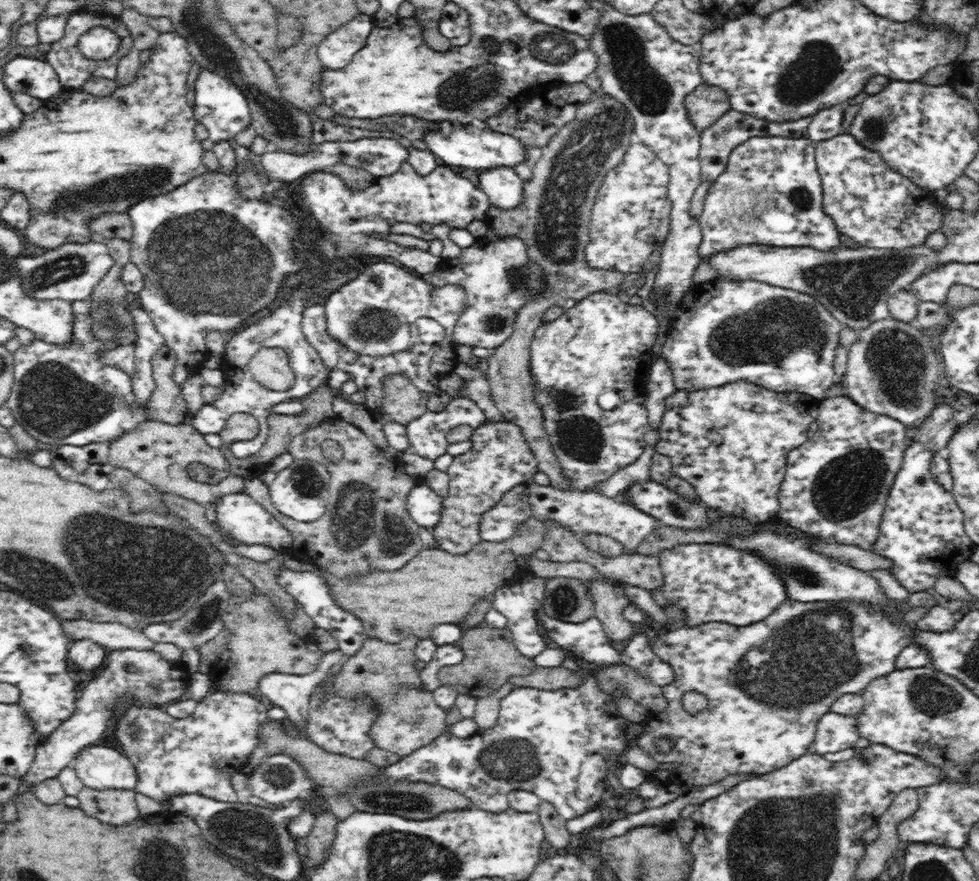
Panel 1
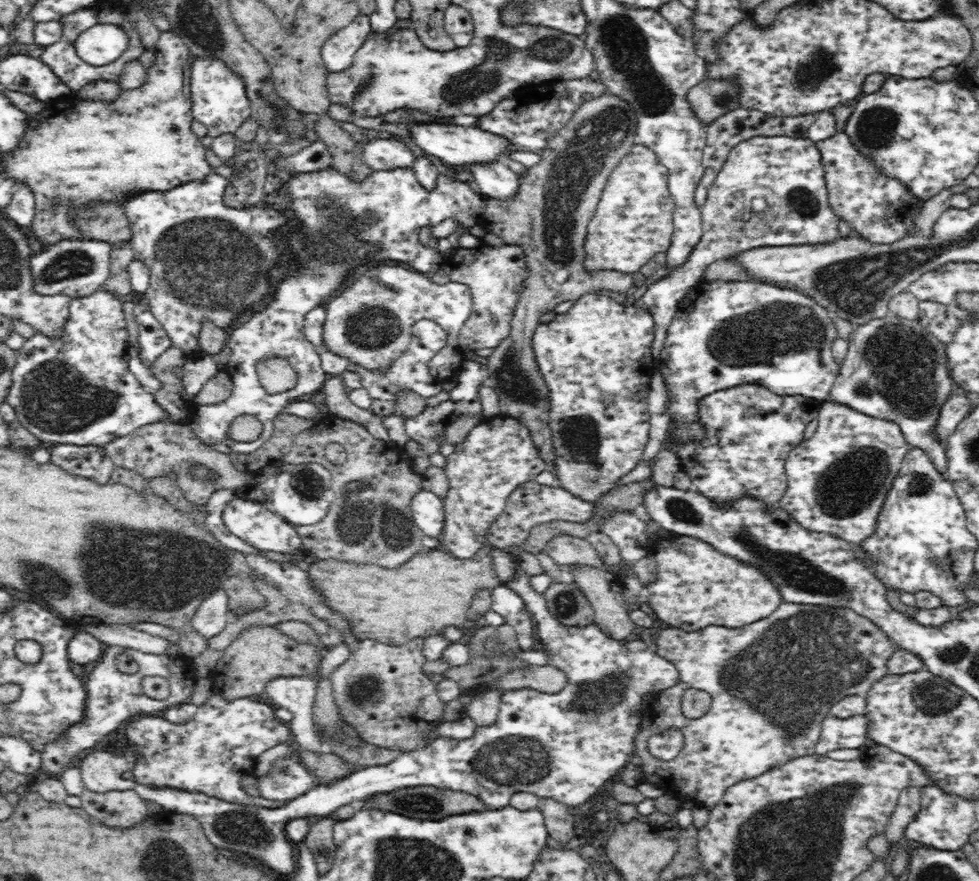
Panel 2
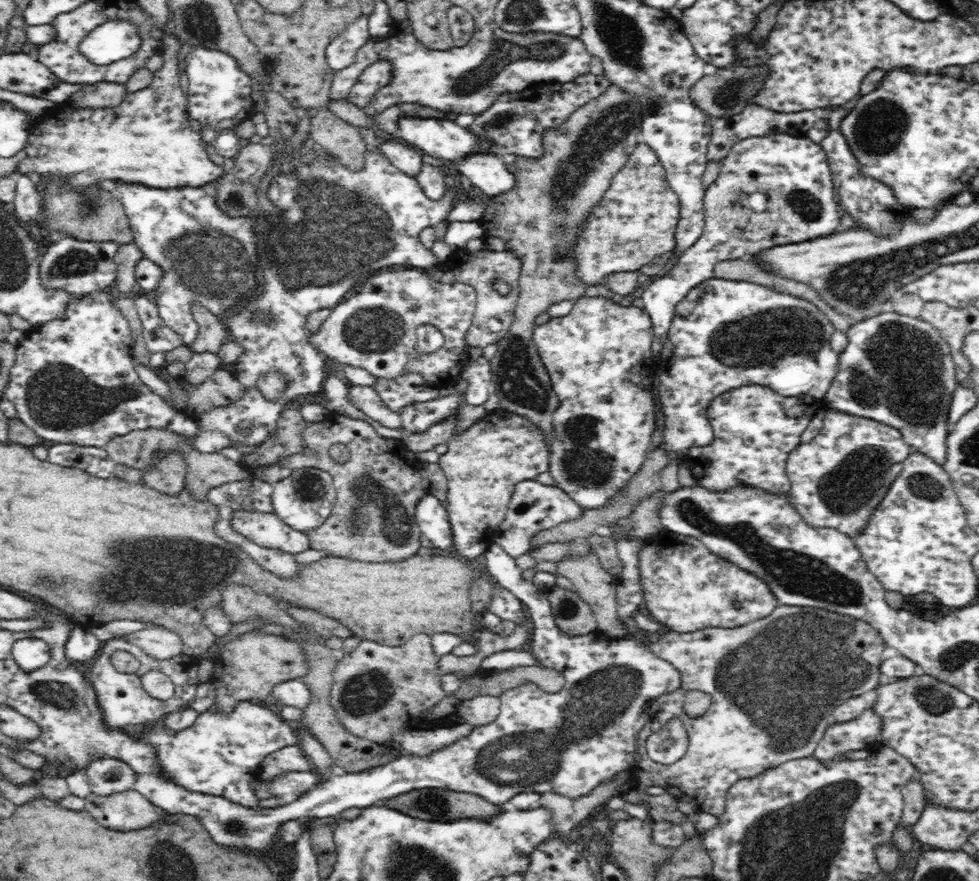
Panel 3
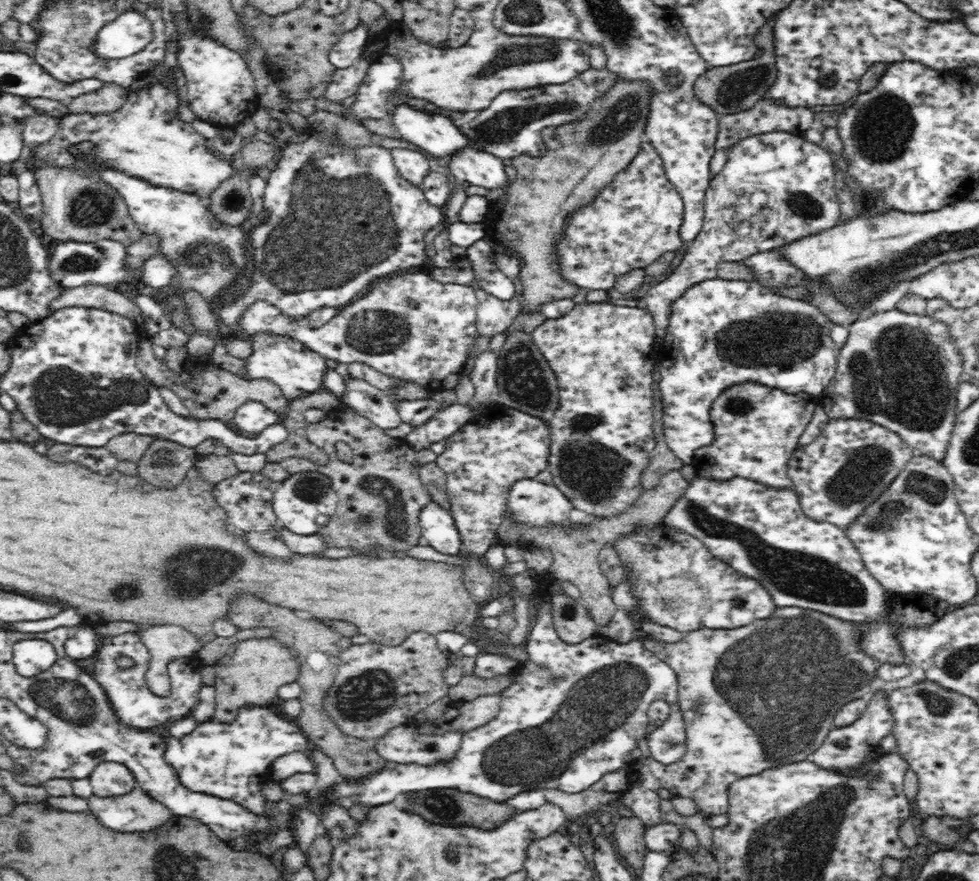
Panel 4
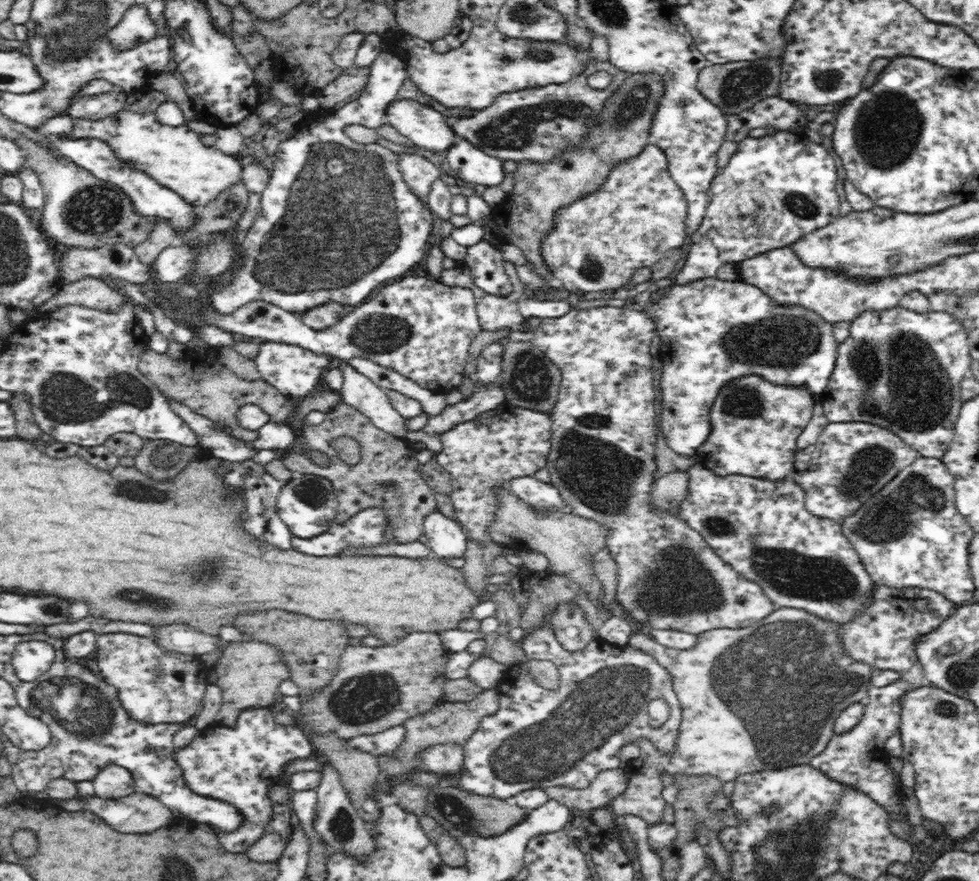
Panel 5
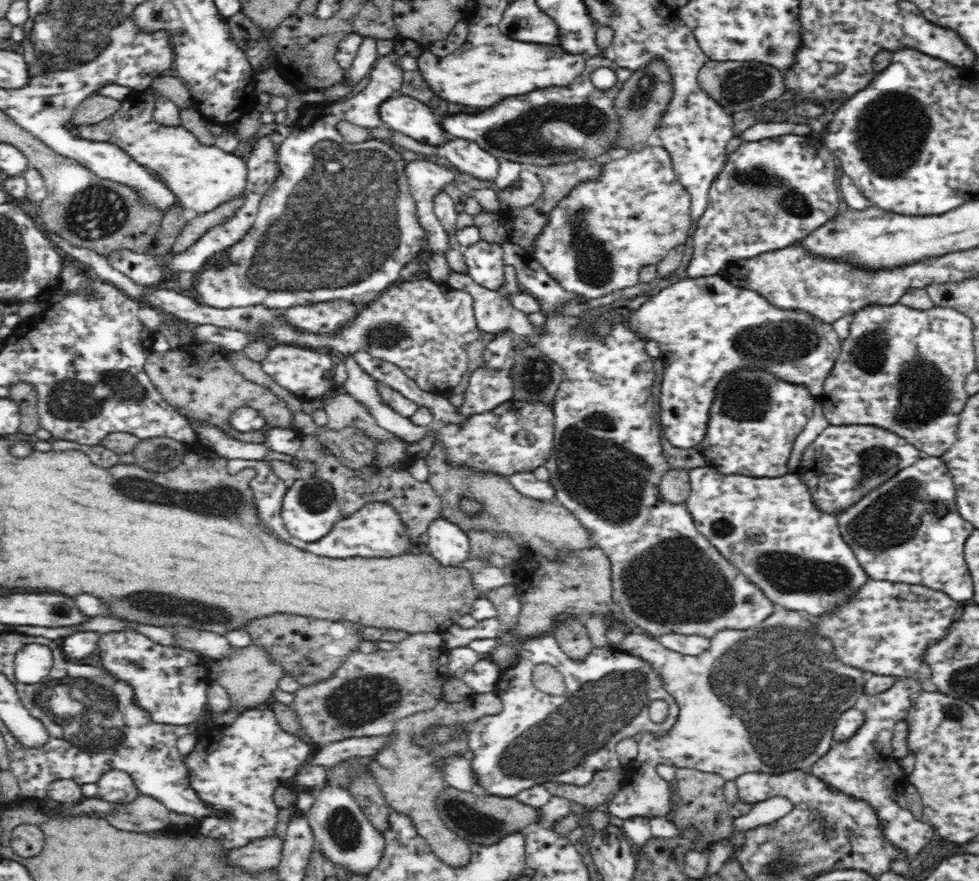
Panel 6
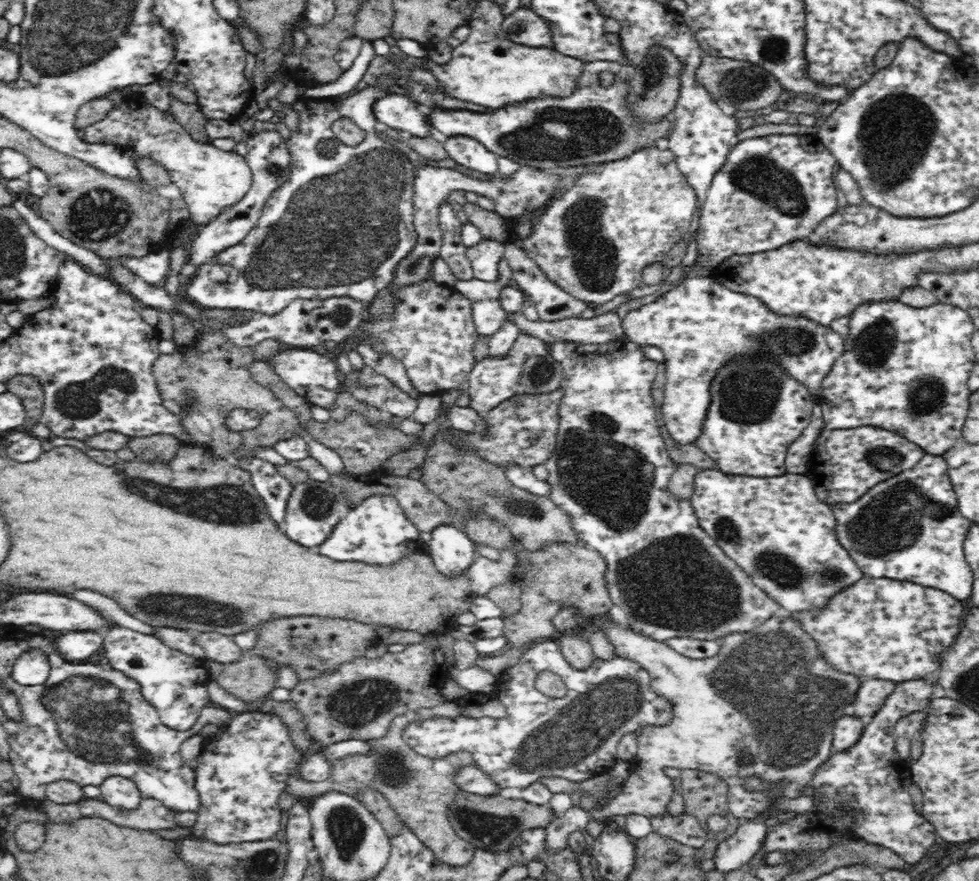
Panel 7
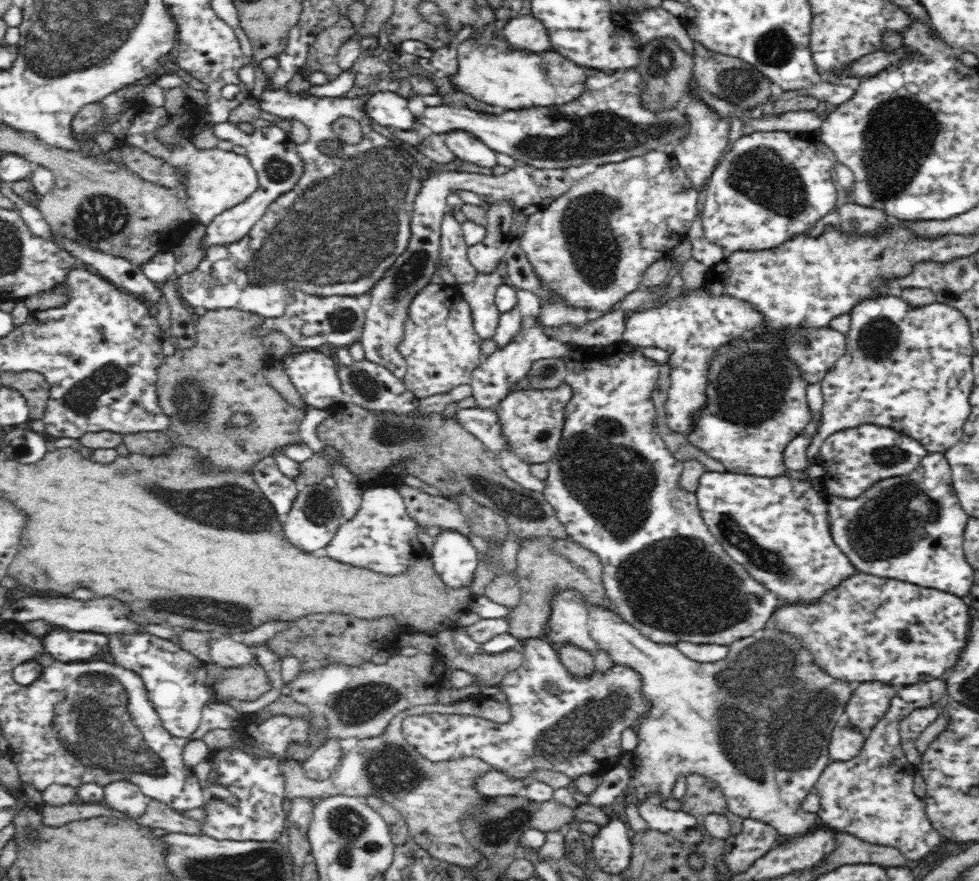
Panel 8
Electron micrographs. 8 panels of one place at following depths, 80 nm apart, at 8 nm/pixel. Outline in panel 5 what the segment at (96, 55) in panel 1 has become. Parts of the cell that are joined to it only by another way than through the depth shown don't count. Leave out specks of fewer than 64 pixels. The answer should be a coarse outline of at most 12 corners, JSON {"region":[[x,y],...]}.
{"region":[[144,6],[124,12],[105,35],[114,51],[157,36]]}

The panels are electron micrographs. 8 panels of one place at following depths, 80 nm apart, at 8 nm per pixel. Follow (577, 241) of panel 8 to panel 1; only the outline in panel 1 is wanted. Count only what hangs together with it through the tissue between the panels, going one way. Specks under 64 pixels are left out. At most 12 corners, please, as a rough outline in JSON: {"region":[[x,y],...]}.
{"region":[[630,144],[596,194],[590,268],[642,271],[668,236],[669,167]]}

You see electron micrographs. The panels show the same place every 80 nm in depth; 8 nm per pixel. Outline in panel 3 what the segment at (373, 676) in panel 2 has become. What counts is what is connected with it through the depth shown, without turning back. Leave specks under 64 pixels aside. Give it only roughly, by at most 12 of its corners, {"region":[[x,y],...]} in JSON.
{"region":[[427,634],[361,639],[331,711],[387,746],[445,697]]}

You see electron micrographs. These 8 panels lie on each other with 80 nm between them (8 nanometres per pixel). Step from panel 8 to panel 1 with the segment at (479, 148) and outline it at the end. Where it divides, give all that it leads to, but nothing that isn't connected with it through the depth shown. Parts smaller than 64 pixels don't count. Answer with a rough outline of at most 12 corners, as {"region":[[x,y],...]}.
{"region":[[513,168],[481,171],[489,206],[516,208],[523,184]]}

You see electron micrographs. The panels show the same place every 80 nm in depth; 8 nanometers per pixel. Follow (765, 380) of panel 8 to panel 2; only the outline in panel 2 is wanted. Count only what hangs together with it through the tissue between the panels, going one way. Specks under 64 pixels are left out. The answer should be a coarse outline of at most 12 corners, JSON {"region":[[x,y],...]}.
{"region":[[744,384],[697,401],[663,448],[719,506],[780,509],[822,402]]}

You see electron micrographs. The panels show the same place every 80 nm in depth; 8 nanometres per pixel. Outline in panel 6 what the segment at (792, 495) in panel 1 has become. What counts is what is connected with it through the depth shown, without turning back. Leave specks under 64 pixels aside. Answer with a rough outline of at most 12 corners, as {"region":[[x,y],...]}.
{"region":[[870,424],[830,425],[794,474],[838,516],[919,457]]}

